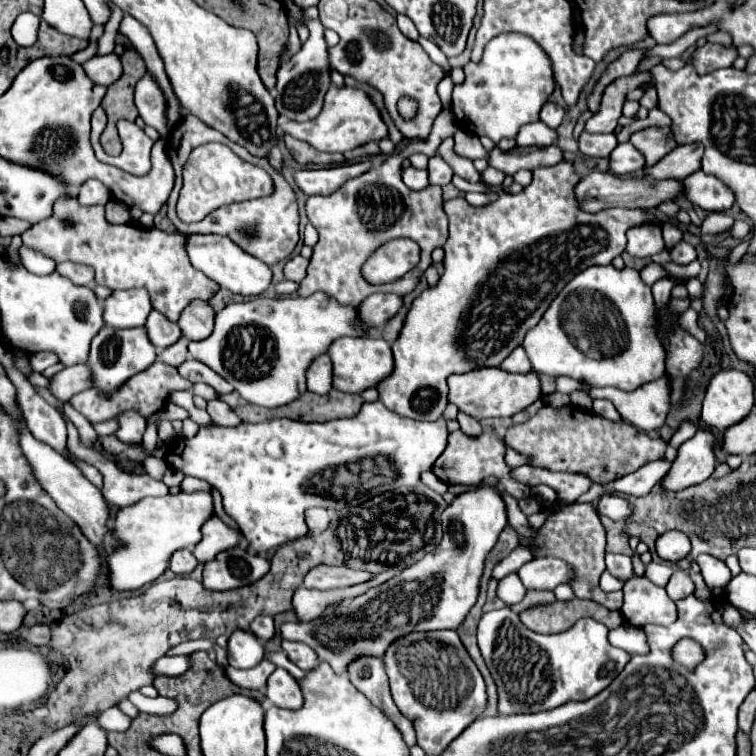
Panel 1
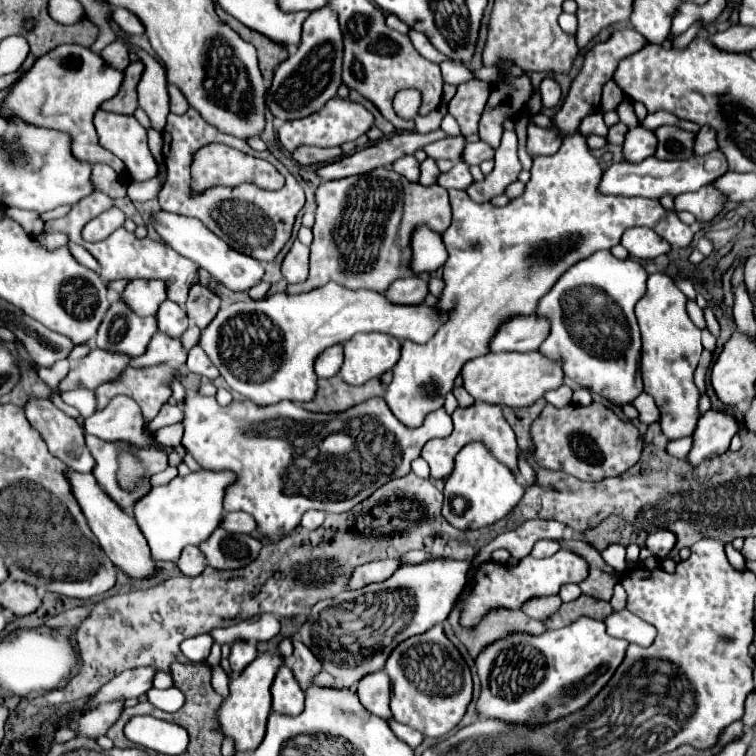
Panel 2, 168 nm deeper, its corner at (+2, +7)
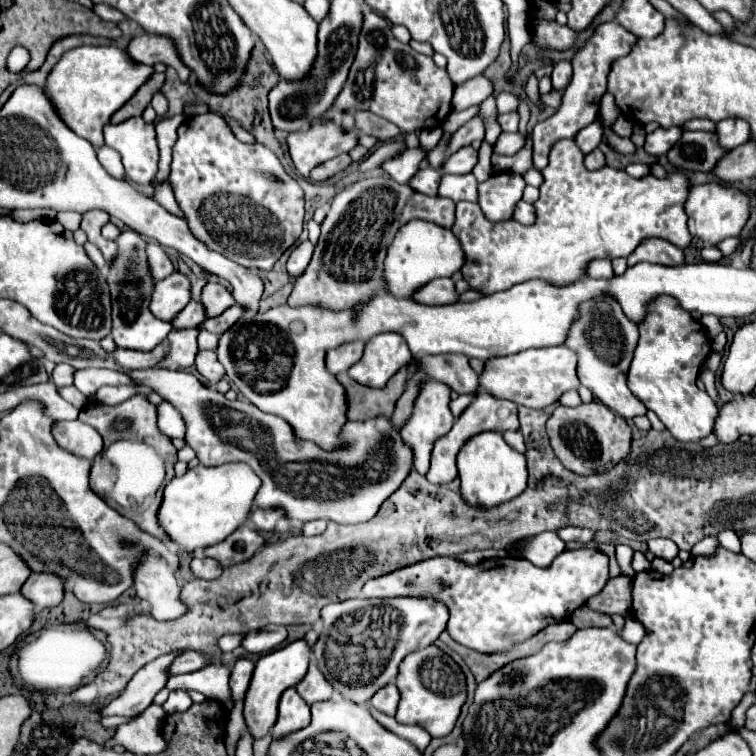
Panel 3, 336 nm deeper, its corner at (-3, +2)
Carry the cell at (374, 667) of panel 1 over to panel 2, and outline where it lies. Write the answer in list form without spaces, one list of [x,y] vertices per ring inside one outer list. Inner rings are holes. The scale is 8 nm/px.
[[[375,671],[363,677],[357,685],[357,695],[361,703],[377,717],[389,721],[393,717],[389,709],[389,695],[391,695],[391,681],[385,671]]]

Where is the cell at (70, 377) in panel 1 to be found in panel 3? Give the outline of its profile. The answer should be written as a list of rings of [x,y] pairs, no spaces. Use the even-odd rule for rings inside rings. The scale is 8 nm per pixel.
[[[162,342],[162,344],[158,344],[158,346],[156,346],[154,350],[150,350],[150,352],[118,348],[114,354],[116,354],[116,362],[120,362],[120,366],[130,368],[130,370],[146,370],[146,368],[152,368],[152,366],[156,366],[158,362],[164,360],[166,348],[168,348],[168,342]]]

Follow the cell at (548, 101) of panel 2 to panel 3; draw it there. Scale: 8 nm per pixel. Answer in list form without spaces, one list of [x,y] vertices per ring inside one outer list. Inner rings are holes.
[[[560,60],[552,70],[552,86],[554,86],[554,90],[566,88],[570,78],[572,78],[572,64],[568,60]]]

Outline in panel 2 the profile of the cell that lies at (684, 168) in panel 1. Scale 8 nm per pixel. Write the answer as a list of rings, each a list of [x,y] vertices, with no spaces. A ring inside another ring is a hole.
[[[701,127],[699,133],[695,135],[695,145],[693,145],[693,153],[695,157],[699,155],[707,155],[711,151],[717,149],[717,141],[715,141],[715,133],[711,133],[711,129]]]

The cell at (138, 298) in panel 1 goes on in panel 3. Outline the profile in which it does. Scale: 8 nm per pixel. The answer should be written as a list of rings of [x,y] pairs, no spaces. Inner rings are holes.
[[[174,272],[168,278],[160,280],[152,294],[152,314],[156,314],[160,320],[172,322],[174,316],[192,300],[190,288],[192,284],[188,276],[180,272]]]

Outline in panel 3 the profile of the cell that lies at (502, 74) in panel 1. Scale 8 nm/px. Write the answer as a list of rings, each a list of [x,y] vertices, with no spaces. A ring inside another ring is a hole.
[[[502,132],[498,136],[498,142],[494,144],[494,152],[504,154],[504,156],[514,156],[516,152],[520,152],[524,148],[524,144],[526,144],[526,136],[522,136],[520,132],[516,132],[516,134]]]

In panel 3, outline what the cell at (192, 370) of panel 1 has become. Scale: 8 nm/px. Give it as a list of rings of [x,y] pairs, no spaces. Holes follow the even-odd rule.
[[[200,350],[200,354],[196,356],[196,368],[212,384],[216,384],[218,380],[222,380],[224,374],[226,374],[224,368],[222,368],[222,364],[218,362],[218,358],[216,358],[216,354],[212,350]]]

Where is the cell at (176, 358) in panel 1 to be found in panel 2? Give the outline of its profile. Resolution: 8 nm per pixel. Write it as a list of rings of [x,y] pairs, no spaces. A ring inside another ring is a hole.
[[[191,325],[191,327],[181,335],[181,345],[183,345],[183,349],[185,349],[185,351],[189,351],[191,347],[195,347],[195,345],[197,345],[199,333],[201,333],[201,331],[199,331],[195,325]]]

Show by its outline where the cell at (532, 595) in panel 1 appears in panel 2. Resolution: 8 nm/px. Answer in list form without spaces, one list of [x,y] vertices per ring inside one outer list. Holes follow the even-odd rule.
[[[547,595],[547,597],[535,597],[535,599],[529,599],[521,611],[531,617],[531,619],[537,619],[537,621],[545,621],[545,617],[549,617],[551,613],[555,613],[559,609],[563,601],[559,599],[559,595]]]

